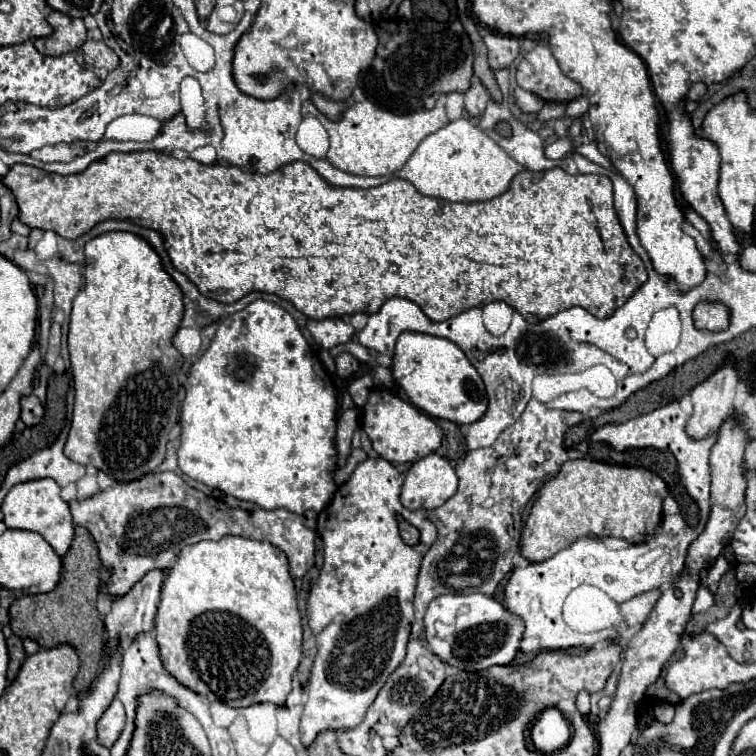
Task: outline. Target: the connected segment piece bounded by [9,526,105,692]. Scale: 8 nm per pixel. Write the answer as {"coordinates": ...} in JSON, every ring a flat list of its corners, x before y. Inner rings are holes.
{"coordinates":[[75,526,75,538,69,552,63,556,63,570,57,588,47,594,23,596,15,600,9,608,11,630,21,638,31,638,39,642,41,648,69,644,77,650,81,660,79,674,75,676,73,682,77,692,87,692,91,688,101,666,105,626,101,614,95,608,99,586,101,586,101,562,97,556,95,540,83,526],[83,642,85,642,85,652,83,652]]}

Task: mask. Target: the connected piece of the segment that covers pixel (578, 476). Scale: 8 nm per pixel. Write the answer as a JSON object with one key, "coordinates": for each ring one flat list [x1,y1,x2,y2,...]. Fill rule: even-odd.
{"coordinates":[[590,458,569,460,537,494,525,520,521,536,521,556,529,562,553,558,577,538,595,538,609,550,625,550,630,542,643,542,661,524,661,502,667,494,665,482,635,466,605,464],[623,538,623,539,618,539]]}

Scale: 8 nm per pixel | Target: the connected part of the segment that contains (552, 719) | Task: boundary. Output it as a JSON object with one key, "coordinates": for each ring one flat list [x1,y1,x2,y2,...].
{"coordinates":[[545,708,531,724,531,744,541,754,551,754,565,748,571,740,571,728,559,708]]}

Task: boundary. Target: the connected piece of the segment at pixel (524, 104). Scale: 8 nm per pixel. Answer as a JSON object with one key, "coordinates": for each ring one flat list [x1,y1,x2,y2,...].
{"coordinates":[[515,88,515,104,523,112,539,112,545,102,541,102,541,98,537,98,537,94,529,94,527,90]]}

